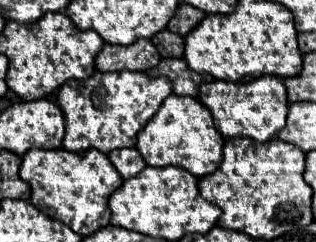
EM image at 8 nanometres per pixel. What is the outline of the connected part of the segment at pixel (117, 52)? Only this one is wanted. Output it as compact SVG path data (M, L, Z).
M138 40L130 46L114 46L104 44L98 56L94 58L96 70L100 72L122 72L122 70L136 70L144 72L160 62L160 54L156 52L150 40Z

